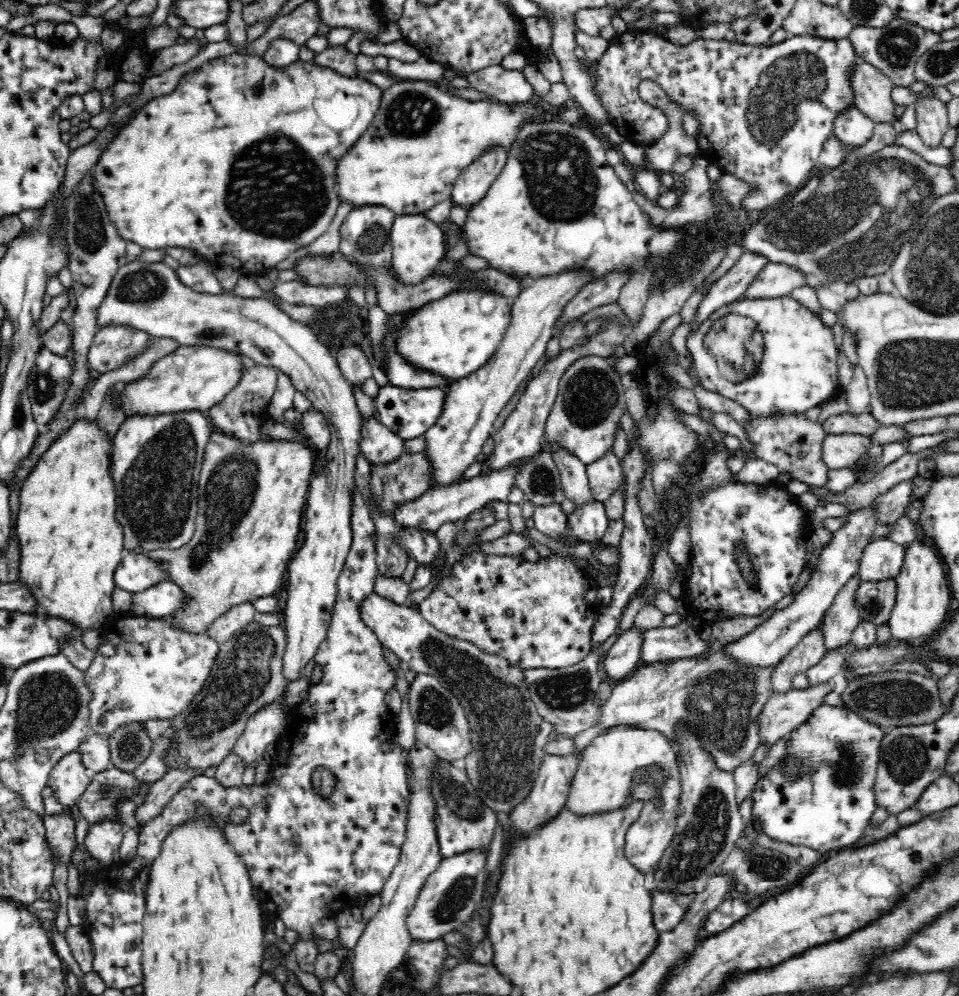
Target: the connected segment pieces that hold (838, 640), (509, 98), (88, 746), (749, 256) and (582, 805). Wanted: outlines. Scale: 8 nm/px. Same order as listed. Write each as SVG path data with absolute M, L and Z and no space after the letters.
M859 573L848 580L836 595L830 610L826 612L822 623L828 652L851 640L854 629L861 621L860 607L855 596L862 581L864 580L861 580Z
M501 65L468 73L466 79L470 88L499 102L528 102L535 94L522 71L505 70Z
M89 731L88 736L77 747L82 759L82 766L90 768L95 773L104 772L112 768L110 763L110 746L108 739L102 735Z
M745 250L736 264L724 276L711 284L690 321L691 330L688 336L693 334L703 322L706 322L715 310L742 298L744 290L767 263L769 262L766 257Z
M632 725L609 728L581 752L564 807L578 816L599 815L625 809L634 801L643 803L640 816L628 826L624 855L638 871L655 874L664 851L674 838L682 794L678 756L671 739L660 731Z

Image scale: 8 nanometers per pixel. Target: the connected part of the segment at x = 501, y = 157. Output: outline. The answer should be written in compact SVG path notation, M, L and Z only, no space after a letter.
M504 147L488 149L479 159L464 168L452 185L450 199L454 206L469 208L480 202L504 168L507 156L508 151Z

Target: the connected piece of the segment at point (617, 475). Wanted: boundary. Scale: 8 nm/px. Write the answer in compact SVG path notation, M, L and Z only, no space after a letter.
M608 451L593 464L588 464L586 473L593 501L596 502L610 499L625 478L623 466L612 451Z

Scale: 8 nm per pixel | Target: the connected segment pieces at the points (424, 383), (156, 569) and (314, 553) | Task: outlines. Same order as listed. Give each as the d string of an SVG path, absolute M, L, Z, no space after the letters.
M408 308L404 312L396 312L396 314L388 314L388 322L386 322L386 334L382 338L382 356L380 356L380 366L384 370L387 380L394 386L408 389L423 388L447 388L456 380L446 378L441 374L430 372L425 368L418 368L408 362L397 351L397 338L407 323L407 320L415 315L420 308Z
M124 551L120 564L116 567L113 574L114 584L116 587L126 590L128 592L142 592L155 584L162 581L168 581L168 571L160 569L160 563L150 558L148 554L138 555Z
M134 260L122 266L114 275L107 295L97 308L97 323L100 327L108 324L125 324L147 332L152 337L175 340L178 346L207 346L224 349L243 356L247 362L262 366L272 366L288 375L296 390L300 390L310 401L311 408L316 409L328 419L331 441L327 446L325 458L328 468L322 474L315 474L309 481L309 492L305 507L304 544L298 549L288 563L288 602L285 616L285 635L287 647L283 656L283 675L287 681L298 680L300 670L313 660L313 657L328 632L334 605L337 598L337 578L346 562L346 556L353 542L350 524L352 513L352 496L355 488L356 458L361 439L360 411L352 392L352 385L344 378L338 363L308 325L303 325L284 311L278 309L268 298L244 298L238 295L210 294L196 292L182 284L176 270L163 262L154 264L140 263Z

